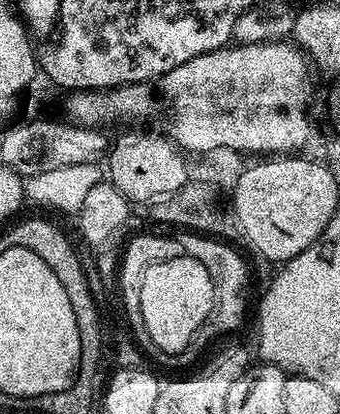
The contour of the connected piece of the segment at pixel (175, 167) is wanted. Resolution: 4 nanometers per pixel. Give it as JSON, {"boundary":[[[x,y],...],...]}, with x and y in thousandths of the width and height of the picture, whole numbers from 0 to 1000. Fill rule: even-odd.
{"boundary":[[[382,309],[374,324],[359,324],[347,336],[335,333],[329,350],[318,362],[318,394],[324,391],[324,411],[318,401],[318,437],[329,442],[359,471],[374,478],[385,493],[438,493],[453,481],[518,464],[529,452],[544,449],[553,437],[547,423],[547,391],[538,365],[515,353],[497,333],[462,321],[415,324],[412,316],[394,314],[406,309]]]}

